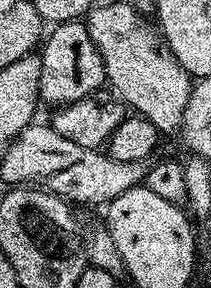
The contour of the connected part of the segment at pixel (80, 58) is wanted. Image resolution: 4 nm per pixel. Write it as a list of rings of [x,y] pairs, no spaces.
[[[83,22],[55,24],[43,40],[39,57],[42,61],[40,97],[45,104],[49,103],[49,108],[65,107],[67,103],[97,94],[105,86],[102,55],[94,41],[90,41],[90,33]]]

